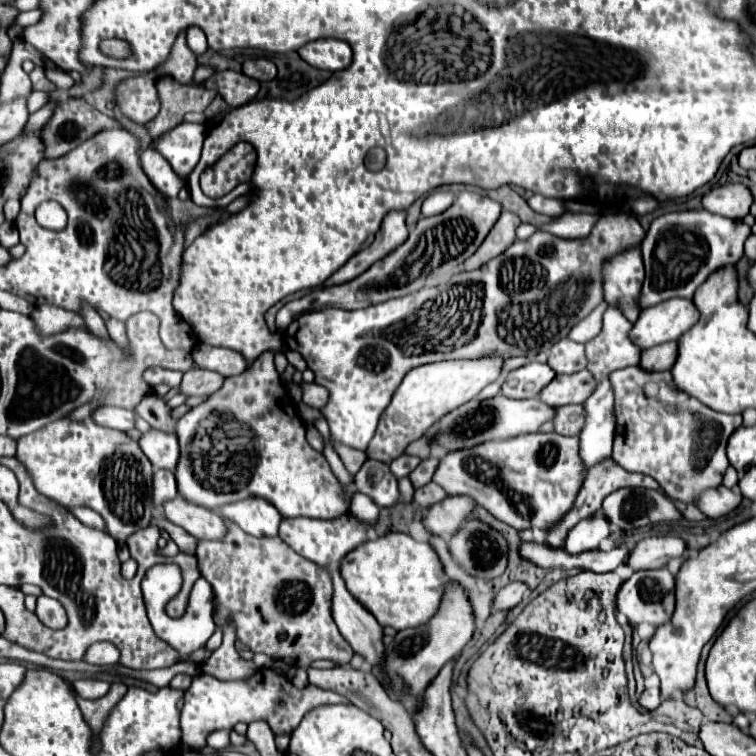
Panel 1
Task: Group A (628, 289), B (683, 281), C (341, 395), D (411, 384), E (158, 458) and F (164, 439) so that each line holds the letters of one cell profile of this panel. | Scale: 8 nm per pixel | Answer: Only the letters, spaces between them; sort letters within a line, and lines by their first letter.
A
B
C
D
E F

